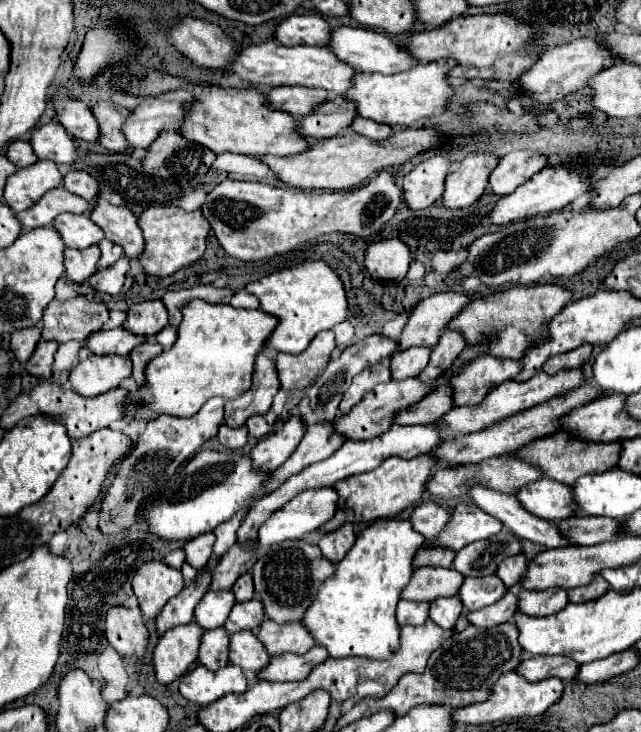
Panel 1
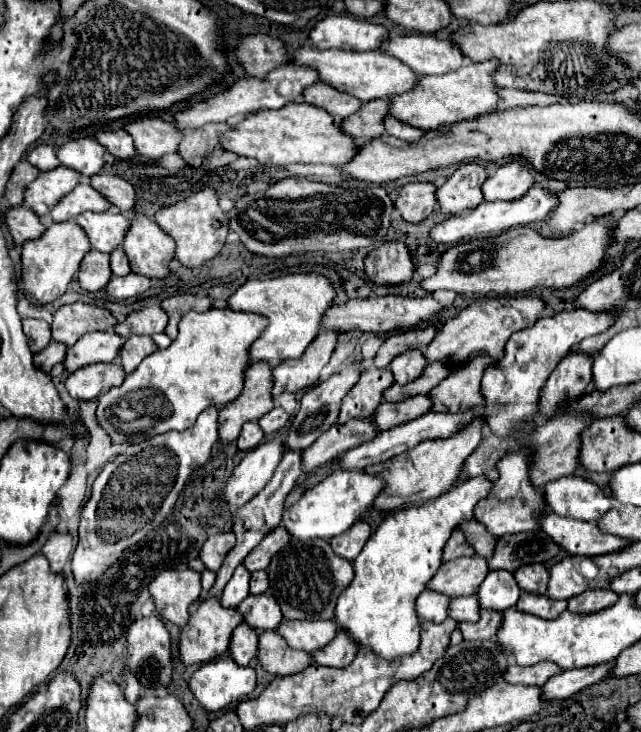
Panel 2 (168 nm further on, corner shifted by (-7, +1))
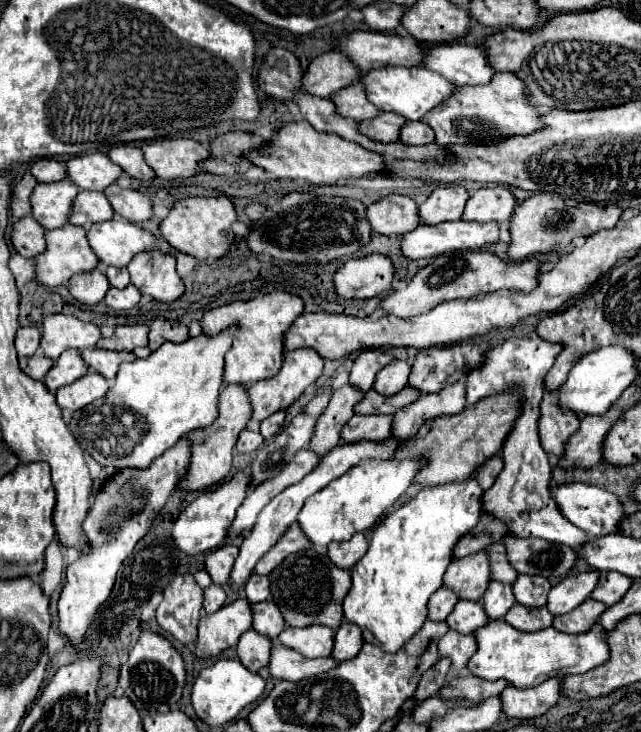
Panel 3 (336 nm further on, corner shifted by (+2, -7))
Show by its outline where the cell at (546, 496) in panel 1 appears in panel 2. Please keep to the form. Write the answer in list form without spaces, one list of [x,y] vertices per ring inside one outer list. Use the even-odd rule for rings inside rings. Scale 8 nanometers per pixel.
[[[564,476],[544,486],[546,504],[558,516],[572,516],[576,520],[598,522],[610,510],[610,496],[582,476]]]

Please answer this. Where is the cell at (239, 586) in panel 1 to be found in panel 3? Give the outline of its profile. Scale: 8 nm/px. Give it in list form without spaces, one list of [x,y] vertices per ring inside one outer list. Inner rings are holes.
[[[251,574],[245,586],[245,596],[249,602],[263,602],[269,598],[269,578],[267,576],[257,576]]]

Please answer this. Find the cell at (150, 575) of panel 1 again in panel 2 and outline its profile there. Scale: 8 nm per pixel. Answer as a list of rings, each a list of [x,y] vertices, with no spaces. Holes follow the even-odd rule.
[[[164,570],[150,584],[156,612],[178,624],[186,626],[190,620],[190,606],[198,602],[202,594],[200,574],[194,570]]]

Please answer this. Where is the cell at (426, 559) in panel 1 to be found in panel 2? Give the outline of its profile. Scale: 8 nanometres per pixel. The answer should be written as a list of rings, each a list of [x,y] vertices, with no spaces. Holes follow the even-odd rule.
[[[452,532],[444,550],[444,562],[460,556],[472,556],[472,554],[474,554],[474,548],[466,544],[466,536],[462,532]]]

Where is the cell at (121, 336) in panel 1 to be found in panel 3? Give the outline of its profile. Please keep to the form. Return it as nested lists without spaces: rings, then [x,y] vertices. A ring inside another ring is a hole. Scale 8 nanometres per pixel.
[[[63,352],[57,364],[53,364],[53,368],[47,372],[45,386],[51,392],[55,392],[57,388],[71,384],[85,374],[87,374],[87,364],[83,364],[83,356],[79,356],[79,352]]]

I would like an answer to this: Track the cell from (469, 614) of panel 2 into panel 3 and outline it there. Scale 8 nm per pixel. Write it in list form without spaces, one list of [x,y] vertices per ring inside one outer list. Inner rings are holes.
[[[459,600],[453,608],[453,612],[447,616],[447,624],[449,628],[461,632],[461,634],[471,634],[477,628],[487,624],[487,614],[483,612],[483,606],[479,602],[471,602],[471,600]]]

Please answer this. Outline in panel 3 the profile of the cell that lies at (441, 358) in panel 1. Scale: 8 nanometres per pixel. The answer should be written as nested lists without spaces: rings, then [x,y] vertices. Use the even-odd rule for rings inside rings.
[[[411,386],[403,388],[403,392],[399,392],[395,396],[379,396],[375,390],[371,390],[355,406],[355,412],[357,414],[395,414],[403,406],[415,402],[419,396],[421,396],[421,392],[417,388],[411,388]]]

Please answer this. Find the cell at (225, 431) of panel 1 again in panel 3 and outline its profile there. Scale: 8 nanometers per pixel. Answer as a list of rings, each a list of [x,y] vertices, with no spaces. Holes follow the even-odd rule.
[[[243,430],[243,432],[239,434],[239,438],[237,438],[235,448],[237,448],[237,452],[241,452],[241,454],[249,454],[249,452],[255,452],[255,450],[261,446],[261,442],[263,442],[263,436],[261,436],[259,432]]]

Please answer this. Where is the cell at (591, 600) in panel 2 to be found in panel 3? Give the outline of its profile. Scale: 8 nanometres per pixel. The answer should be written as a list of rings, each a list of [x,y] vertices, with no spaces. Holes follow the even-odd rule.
[[[587,598],[579,608],[575,608],[573,612],[569,614],[561,614],[561,616],[555,616],[553,620],[553,626],[559,630],[559,632],[567,632],[567,634],[581,634],[581,632],[587,632],[591,628],[591,624],[595,624],[595,620],[599,620],[599,616],[605,612],[605,604],[593,600],[593,598]]]

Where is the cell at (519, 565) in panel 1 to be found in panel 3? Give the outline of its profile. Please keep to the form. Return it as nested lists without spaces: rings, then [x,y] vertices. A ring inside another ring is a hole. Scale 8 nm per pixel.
[[[519,574],[515,584],[513,584],[513,594],[515,600],[527,608],[539,608],[547,604],[547,592],[551,584],[543,576],[529,576],[529,574]]]

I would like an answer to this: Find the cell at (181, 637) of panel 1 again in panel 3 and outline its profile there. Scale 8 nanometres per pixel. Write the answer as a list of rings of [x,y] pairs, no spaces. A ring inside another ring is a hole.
[[[237,598],[235,602],[225,604],[221,610],[201,616],[195,656],[199,660],[207,660],[235,646],[239,636],[251,628],[249,606],[251,604],[245,598]]]

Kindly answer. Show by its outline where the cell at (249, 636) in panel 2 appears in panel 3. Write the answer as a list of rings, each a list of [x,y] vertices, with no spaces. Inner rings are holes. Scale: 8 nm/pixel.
[[[247,630],[247,632],[243,632],[243,636],[239,638],[237,658],[239,658],[239,662],[241,662],[245,668],[249,668],[251,672],[257,672],[259,668],[267,666],[271,646],[273,646],[271,638],[261,636],[261,634],[257,634],[255,630]]]

